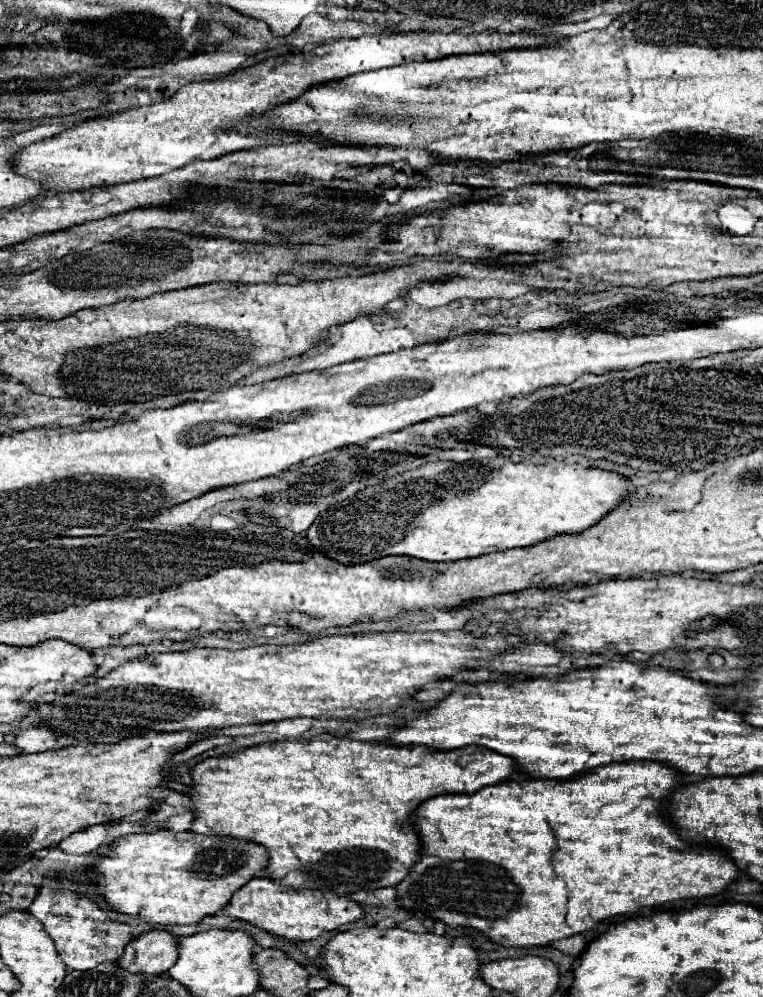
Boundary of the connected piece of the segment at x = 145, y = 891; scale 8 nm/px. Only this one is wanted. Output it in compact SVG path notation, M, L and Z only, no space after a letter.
M156 830L150 834L130 834L122 836L110 844L110 852L98 858L94 864L94 884L100 890L100 896L106 900L110 910L122 912L128 916L140 916L150 924L198 924L202 918L212 916L230 902L230 894L244 886L248 880L260 876L266 868L268 856L266 850L258 844L242 842L236 838L220 836L202 836L194 832L170 832Z

